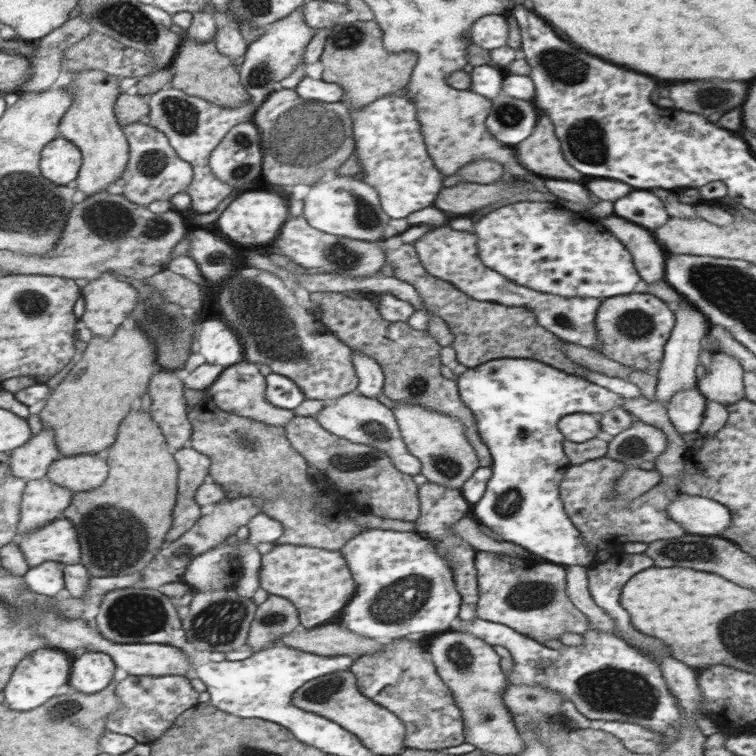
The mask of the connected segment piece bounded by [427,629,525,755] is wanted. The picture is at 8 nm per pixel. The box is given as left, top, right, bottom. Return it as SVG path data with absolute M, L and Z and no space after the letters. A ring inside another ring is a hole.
M454 629L437 634L430 642L427 655L435 663L438 673L442 676L443 682L451 690L456 690L456 698L460 698L460 710L464 718L466 742L472 744L480 751L498 753L499 755L515 755L525 749L524 739L519 735L512 714L505 707L501 692L503 686L507 686L507 676L500 666L500 655L493 650L493 646L480 638L474 637L471 633L461 633Z

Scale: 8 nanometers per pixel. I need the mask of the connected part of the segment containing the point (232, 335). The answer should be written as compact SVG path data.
M208 320L200 332L200 350L196 348L210 364L234 366L245 361L244 346L240 336L222 320Z

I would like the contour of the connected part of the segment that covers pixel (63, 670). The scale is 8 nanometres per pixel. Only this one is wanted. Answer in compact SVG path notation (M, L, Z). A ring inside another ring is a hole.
M54 648L38 650L32 658L24 660L15 670L11 684L4 690L6 692L6 704L19 711L34 710L34 708L44 706L46 702L50 702L54 696L60 694L62 686L66 686L70 682L73 669L72 660L66 652L54 650Z

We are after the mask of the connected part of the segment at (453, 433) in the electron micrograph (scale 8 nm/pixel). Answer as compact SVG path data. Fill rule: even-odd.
M392 401L392 404L406 448L421 462L421 474L430 482L462 489L475 474L476 468L482 465L478 464L479 456L476 456L474 446L467 437L465 424L458 417L432 411L428 407L404 401Z

